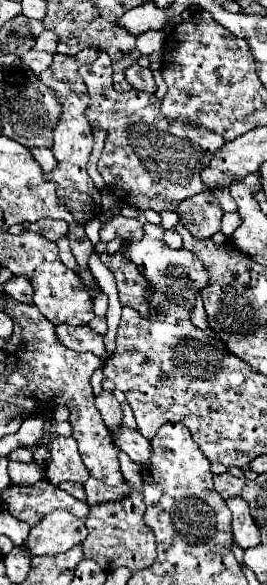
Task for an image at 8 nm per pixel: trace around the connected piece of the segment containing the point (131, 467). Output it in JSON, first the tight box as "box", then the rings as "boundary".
{"box":[114,443,142,491],"boundary":[[[114,443],[114,449],[116,449],[116,455],[118,455],[118,463],[120,463],[120,469],[122,469],[122,473],[124,473],[124,479],[126,479],[130,485],[134,485],[138,491],[142,491],[142,475],[140,475],[140,469],[142,469],[142,467],[140,467],[138,463],[130,461],[128,455],[124,455],[122,451],[118,451],[116,443]]]}

